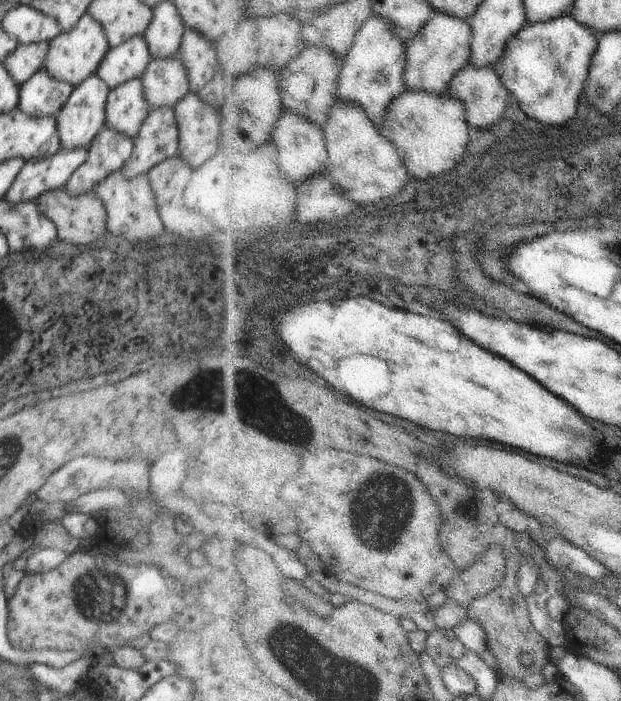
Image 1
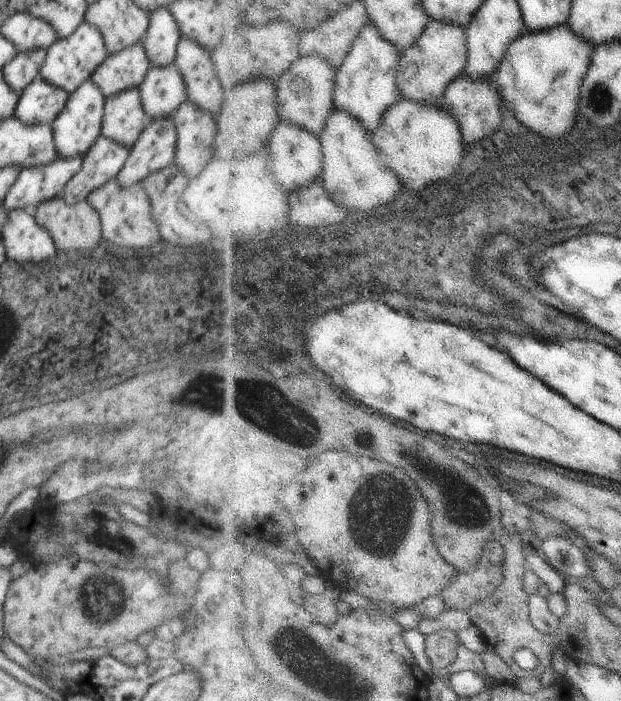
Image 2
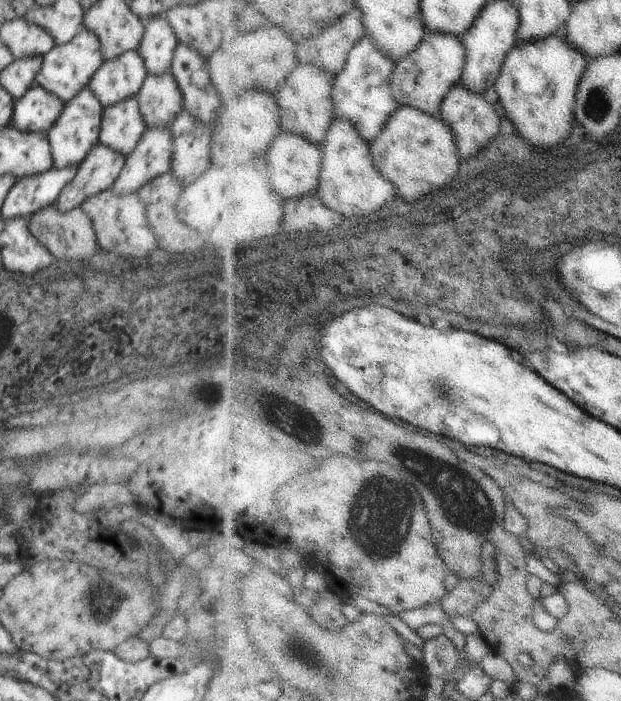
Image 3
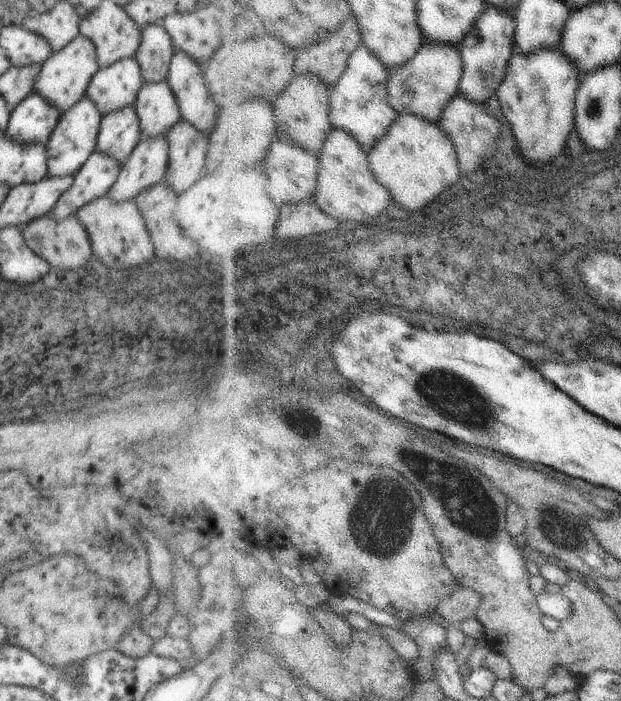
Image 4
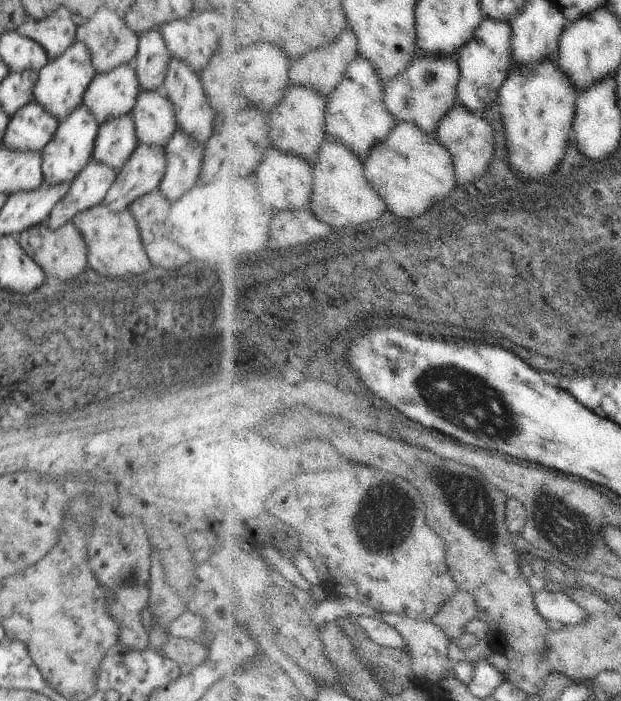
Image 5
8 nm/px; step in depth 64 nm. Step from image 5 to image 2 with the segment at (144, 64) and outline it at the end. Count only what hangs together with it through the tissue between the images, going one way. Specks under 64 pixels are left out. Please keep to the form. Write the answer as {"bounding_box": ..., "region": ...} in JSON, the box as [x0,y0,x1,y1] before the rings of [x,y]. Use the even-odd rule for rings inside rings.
{"bounding_box":[142,7,181,67],"region":[[[168,7],[158,8],[150,14],[149,28],[142,39],[142,46],[152,67],[173,64],[181,35],[174,14]]]}

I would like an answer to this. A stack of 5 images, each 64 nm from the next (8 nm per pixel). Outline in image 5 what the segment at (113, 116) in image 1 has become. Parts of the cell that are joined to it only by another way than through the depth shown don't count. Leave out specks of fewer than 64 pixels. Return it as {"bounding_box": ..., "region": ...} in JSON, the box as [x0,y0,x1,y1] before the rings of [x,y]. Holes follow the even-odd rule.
{"bounding_box":[91,115,138,173],"region":[[[122,115],[99,126],[91,158],[118,173],[138,145],[131,115]]]}

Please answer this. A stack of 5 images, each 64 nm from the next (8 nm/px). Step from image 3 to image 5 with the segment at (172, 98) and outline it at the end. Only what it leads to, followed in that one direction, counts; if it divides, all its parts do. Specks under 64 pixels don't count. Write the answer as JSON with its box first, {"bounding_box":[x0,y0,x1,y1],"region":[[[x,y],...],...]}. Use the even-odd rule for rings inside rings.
{"bounding_box":[130,90,178,148],"region":[[[141,90],[130,115],[140,145],[164,148],[178,130],[172,103],[160,90]]]}

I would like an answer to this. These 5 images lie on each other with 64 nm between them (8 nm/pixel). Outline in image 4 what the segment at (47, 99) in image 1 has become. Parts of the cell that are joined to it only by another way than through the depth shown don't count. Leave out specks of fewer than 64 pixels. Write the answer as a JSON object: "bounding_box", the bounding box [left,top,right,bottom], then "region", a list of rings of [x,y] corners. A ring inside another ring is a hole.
{"bounding_box":[5,92,60,145],"region":[[[33,92],[11,110],[5,136],[18,145],[45,145],[60,117],[57,108]]]}

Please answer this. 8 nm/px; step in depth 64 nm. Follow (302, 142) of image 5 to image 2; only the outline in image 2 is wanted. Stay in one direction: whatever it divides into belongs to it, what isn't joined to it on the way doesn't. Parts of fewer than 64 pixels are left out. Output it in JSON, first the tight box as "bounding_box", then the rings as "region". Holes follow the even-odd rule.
{"bounding_box":[280,54,338,136],"region":[[[320,54],[302,56],[298,62],[294,62],[293,68],[280,78],[281,119],[298,124],[318,136],[324,135],[337,108],[338,74],[336,66],[332,66],[332,62]]]}

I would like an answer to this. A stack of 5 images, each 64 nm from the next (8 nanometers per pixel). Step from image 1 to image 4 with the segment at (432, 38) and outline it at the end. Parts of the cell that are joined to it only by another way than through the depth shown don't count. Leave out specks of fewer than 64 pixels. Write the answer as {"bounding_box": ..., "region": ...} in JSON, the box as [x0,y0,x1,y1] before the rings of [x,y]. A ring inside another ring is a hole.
{"bounding_box":[389,42,464,123],"region":[[[425,42],[420,52],[391,76],[389,100],[401,115],[421,116],[428,122],[439,123],[451,102],[460,94],[464,71],[459,46]]]}

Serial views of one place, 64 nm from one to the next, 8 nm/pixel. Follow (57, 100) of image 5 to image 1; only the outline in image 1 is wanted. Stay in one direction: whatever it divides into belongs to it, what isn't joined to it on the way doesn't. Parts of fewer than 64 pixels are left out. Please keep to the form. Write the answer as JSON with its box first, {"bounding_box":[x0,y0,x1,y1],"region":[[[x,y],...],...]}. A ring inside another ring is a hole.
{"bounding_box":[43,13,110,87],"region":[[[85,13],[70,32],[61,32],[56,38],[49,41],[43,69],[52,78],[64,80],[64,82],[76,87],[80,82],[84,82],[90,74],[96,73],[109,50],[110,44],[104,33],[104,28],[98,20],[94,20],[90,14]]]}

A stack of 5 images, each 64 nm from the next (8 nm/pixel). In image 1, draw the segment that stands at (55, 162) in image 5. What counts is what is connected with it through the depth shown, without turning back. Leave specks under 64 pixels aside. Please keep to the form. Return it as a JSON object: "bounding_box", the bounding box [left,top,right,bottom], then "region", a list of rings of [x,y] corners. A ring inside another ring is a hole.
{"bounding_box":[55,73,110,150],"region":[[[95,73],[90,74],[84,82],[80,82],[78,86],[73,88],[72,94],[68,96],[68,100],[55,117],[61,148],[66,148],[66,150],[74,150],[74,148],[89,149],[94,136],[102,128],[105,128],[106,102],[108,102],[109,91],[110,88]]]}

